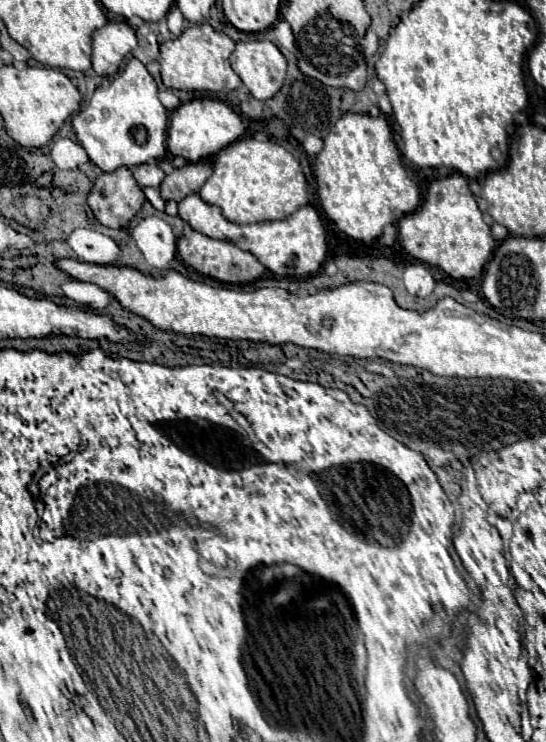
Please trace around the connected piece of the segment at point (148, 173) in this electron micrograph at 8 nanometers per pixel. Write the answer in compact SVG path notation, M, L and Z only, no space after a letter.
M148 163L132 167L132 175L140 187L158 187L164 177L164 173L158 165L148 165Z

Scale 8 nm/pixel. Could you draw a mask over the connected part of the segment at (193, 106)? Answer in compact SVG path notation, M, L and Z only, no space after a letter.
M194 99L172 111L166 143L172 155L184 157L186 161L202 161L216 155L230 143L234 143L242 133L244 133L244 125L240 115L234 113L224 101Z

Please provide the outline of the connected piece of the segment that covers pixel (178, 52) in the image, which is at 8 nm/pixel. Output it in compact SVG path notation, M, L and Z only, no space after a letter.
M208 23L188 27L180 37L160 45L160 73L162 83L168 89L180 91L232 91L242 85L238 75L230 67L230 55L236 43L222 31L216 31Z

